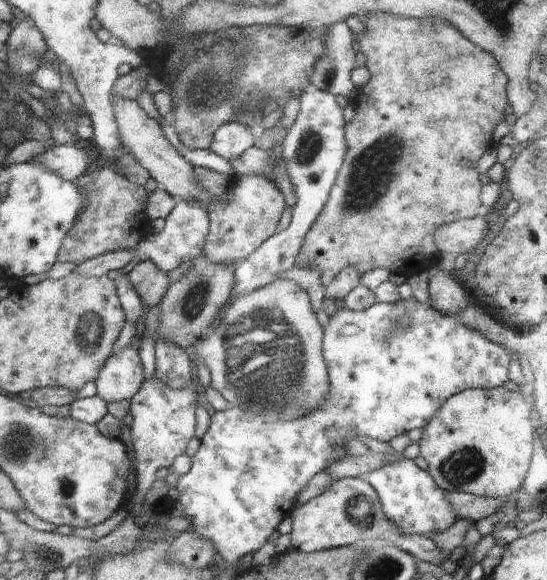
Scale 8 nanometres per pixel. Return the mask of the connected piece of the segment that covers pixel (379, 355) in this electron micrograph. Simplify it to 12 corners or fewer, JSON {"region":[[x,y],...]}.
{"region":[[399,298],[335,311],[329,393],[216,412],[176,486],[224,563],[257,551],[355,433],[425,428],[509,355]]}

